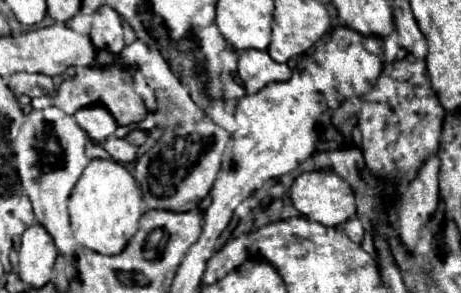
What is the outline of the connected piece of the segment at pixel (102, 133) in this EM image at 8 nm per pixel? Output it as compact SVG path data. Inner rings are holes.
M101 106L77 110L73 114L73 118L75 118L79 128L87 134L87 138L93 144L103 144L103 140L107 140L113 134L113 130L115 130L113 116Z

